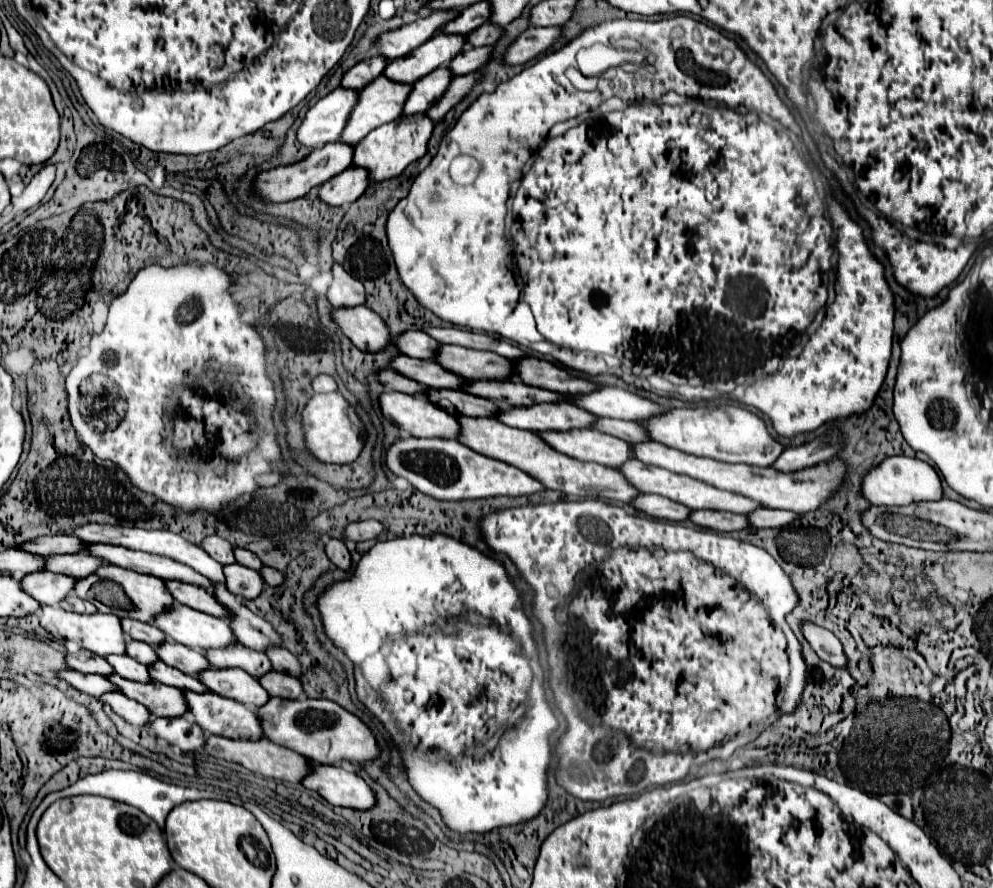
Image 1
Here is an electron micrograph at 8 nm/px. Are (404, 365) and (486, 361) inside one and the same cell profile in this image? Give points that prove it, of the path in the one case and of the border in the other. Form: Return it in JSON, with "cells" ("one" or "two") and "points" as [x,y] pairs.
{"cells":"two","points":[[434,359],[444,369],[448,369],[449,372],[456,373],[456,375],[464,379],[465,382]]}

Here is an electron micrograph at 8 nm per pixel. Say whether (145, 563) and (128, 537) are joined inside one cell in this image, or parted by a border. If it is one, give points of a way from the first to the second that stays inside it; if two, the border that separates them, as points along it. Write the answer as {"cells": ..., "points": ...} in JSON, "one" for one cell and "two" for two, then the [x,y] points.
{"cells":"two","points":[[87,544],[114,544],[123,548],[130,548],[131,550],[166,556],[171,558],[171,560],[176,560],[178,563],[186,564],[199,574]]}

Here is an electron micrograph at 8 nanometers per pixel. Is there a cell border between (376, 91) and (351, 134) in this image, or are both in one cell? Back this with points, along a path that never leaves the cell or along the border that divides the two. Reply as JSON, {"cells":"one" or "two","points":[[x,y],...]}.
{"cells":"one","points":[[368,113]]}

